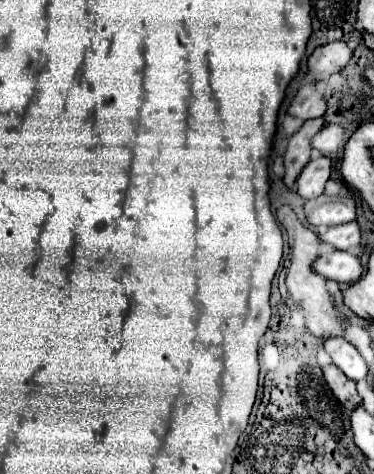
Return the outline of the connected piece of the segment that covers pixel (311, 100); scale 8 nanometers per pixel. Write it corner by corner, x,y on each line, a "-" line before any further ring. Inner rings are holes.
306,83
298,89
296,97
292,99
290,107
288,107
288,113
292,117
298,117
302,121
308,121
308,119
316,119
316,117
322,117
326,113
326,101
324,97
316,91
314,83

